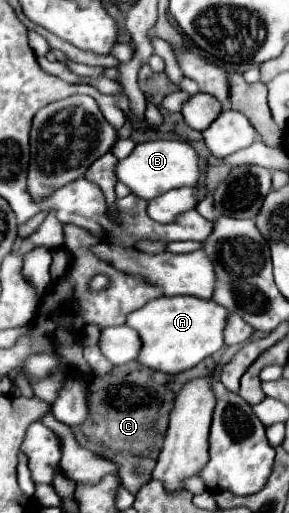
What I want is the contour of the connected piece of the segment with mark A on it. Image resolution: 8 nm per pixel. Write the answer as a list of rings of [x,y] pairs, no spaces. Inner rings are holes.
[[[179,295],[149,301],[127,317],[127,325],[133,327],[143,341],[143,349],[139,355],[141,363],[147,363],[147,367],[155,371],[179,373],[195,367],[199,361],[217,353],[225,345],[223,329],[227,325],[227,317],[229,311],[213,299]]]

